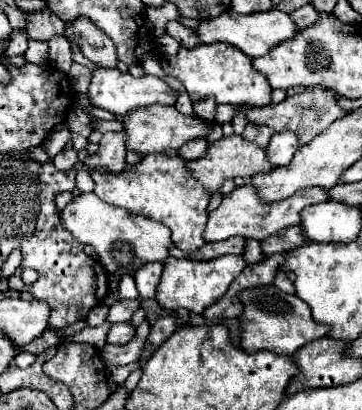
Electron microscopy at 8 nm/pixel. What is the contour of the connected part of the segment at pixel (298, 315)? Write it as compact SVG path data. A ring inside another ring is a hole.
M275 285L255 287L249 291L243 291L241 301L245 305L243 311L243 331L241 331L241 347L249 353L253 351L271 351L271 353L283 353L293 355L301 347L305 347L311 341L317 341L329 333L327 325L321 325L313 319L311 309L305 301L301 301L297 295L289 295L279 291Z

